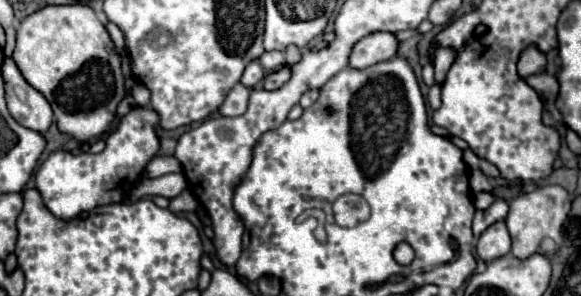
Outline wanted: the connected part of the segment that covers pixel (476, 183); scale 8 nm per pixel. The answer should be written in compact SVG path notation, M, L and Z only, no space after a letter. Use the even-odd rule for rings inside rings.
M472 170L470 172L470 188L472 188L474 194L478 194L478 192L492 192L492 186L490 186L486 174L482 174L480 170Z

